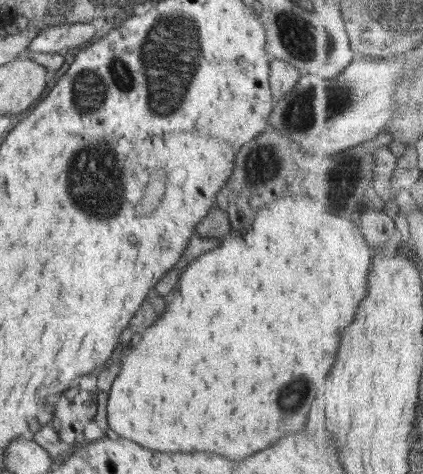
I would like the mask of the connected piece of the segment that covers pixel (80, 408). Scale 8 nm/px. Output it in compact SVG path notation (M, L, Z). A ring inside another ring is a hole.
M79 386L69 387L55 400L53 424L59 440L72 446L77 435L82 434L85 424L97 414L96 392L81 389Z

